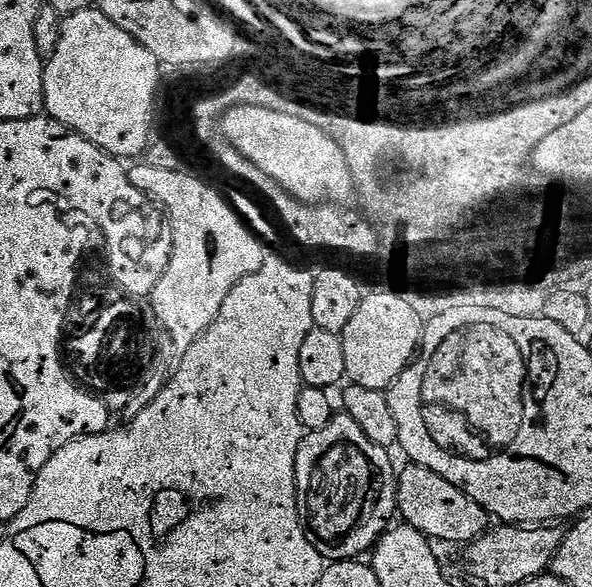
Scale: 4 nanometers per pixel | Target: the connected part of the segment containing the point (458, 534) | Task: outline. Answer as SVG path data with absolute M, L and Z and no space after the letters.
M407 463L406 469L397 473L398 481L398 510L401 517L410 527L420 530L431 541L443 540L446 544L463 544L469 546L487 531L488 517L485 510L468 494L456 490L452 482L444 482L440 474L432 474L419 464Z

